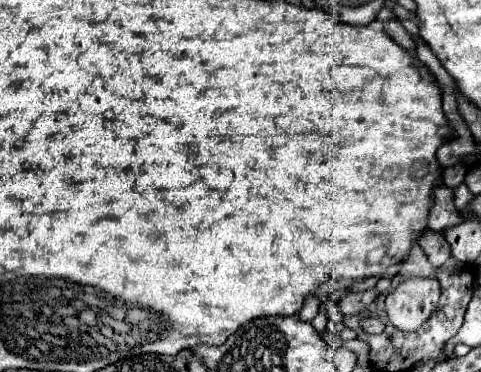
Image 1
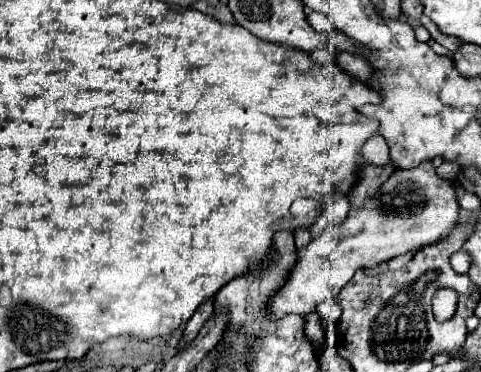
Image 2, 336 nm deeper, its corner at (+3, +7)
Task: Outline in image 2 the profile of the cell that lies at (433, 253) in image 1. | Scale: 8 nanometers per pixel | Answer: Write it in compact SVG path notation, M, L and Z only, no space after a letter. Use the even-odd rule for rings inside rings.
M378 134L365 142L361 154L363 154L363 158L367 163L374 163L377 166L391 164L389 147L385 139Z

